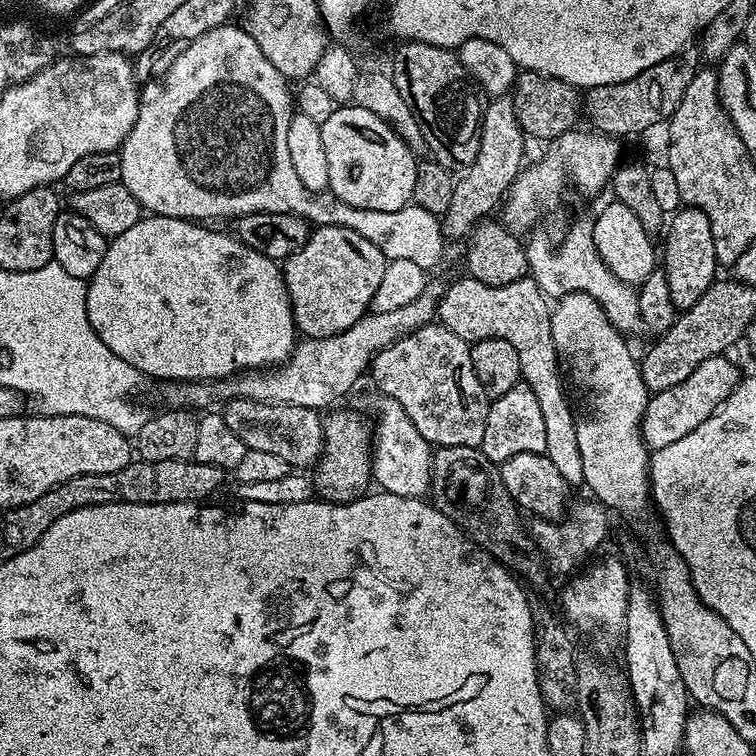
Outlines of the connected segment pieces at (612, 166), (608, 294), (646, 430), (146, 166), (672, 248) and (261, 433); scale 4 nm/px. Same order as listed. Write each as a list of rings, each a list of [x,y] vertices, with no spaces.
[[[595,130],[580,131],[567,132],[551,141],[547,145],[548,153],[541,160],[536,160],[533,164],[531,161],[516,175],[516,181],[512,183],[502,204],[503,223],[513,232],[524,234],[531,224],[536,224],[543,218],[547,208],[552,208],[559,202],[568,176],[576,180],[577,186],[584,192],[600,192],[603,188],[605,191],[611,185],[612,176],[622,163],[621,141]]]
[[[576,220],[568,228],[564,241],[553,252],[548,252],[548,244],[544,240],[536,240],[526,248],[528,254],[528,271],[531,279],[549,298],[559,298],[571,292],[590,294],[602,306],[606,318],[610,318],[613,326],[621,334],[641,331],[644,328],[642,314],[638,308],[638,291],[633,285],[622,282],[610,274],[610,270],[598,254],[594,246],[592,220]]]
[[[727,355],[706,358],[706,362],[702,362],[702,366],[697,366],[684,381],[678,382],[678,386],[670,386],[670,390],[662,390],[649,395],[648,405],[640,423],[642,438],[649,450],[657,452],[670,446],[670,442],[678,442],[678,438],[686,438],[686,434],[690,434],[690,430],[698,430],[698,426],[702,426],[702,422],[706,422],[706,418],[713,416],[726,402],[726,398],[730,398],[733,390],[740,385],[742,372],[736,369],[734,361],[728,359]]]
[[[232,22],[218,25],[217,28],[210,29],[191,41],[182,51],[182,54],[177,56],[177,60],[173,62],[168,72],[163,75],[164,89],[161,92],[152,92],[149,96],[147,94],[141,95],[138,118],[134,122],[130,134],[118,149],[122,158],[120,183],[126,186],[126,190],[130,190],[130,194],[134,194],[134,198],[139,202],[141,209],[153,216],[176,216],[180,220],[191,220],[193,222],[208,222],[211,221],[208,220],[211,216],[231,218],[251,212],[298,214],[312,226],[321,224],[342,226],[346,230],[354,230],[354,234],[362,234],[362,238],[366,238],[366,242],[374,242],[374,246],[378,246],[378,250],[382,250],[382,254],[387,261],[409,260],[417,266],[422,266],[425,270],[432,270],[432,267],[444,256],[446,237],[441,217],[430,214],[430,210],[422,210],[422,206],[411,202],[398,210],[362,210],[358,206],[350,206],[346,202],[342,202],[330,190],[314,193],[306,190],[306,186],[302,186],[302,178],[298,178],[298,173],[294,170],[294,162],[290,162],[290,149],[286,146],[286,130],[290,130],[290,118],[294,115],[294,96],[290,91],[289,81],[285,80],[281,72],[274,70],[274,66],[270,66],[266,54],[262,54],[258,42],[254,42],[254,38],[247,28],[243,26],[235,28],[234,25],[235,23]]]
[[[681,207],[671,213],[663,236],[662,271],[670,285],[670,298],[674,298],[674,306],[678,310],[693,308],[698,298],[706,294],[706,290],[718,276],[714,234],[710,234],[710,218],[706,218],[706,214],[697,208]]]
[[[236,397],[225,403],[222,415],[227,426],[242,439],[248,450],[278,454],[289,467],[300,470],[305,469],[304,466],[313,467],[324,451],[323,419],[317,409]]]

